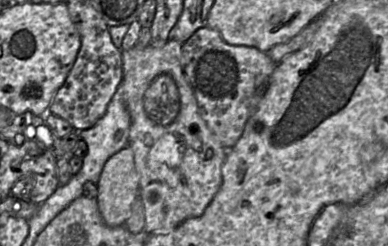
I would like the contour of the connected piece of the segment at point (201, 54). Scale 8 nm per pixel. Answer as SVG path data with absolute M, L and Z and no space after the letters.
M208 26L198 29L183 43L181 50L181 66L191 86L199 107L199 113L215 138L225 149L231 149L243 134L248 119L256 111L265 95L270 77L277 63L254 47L230 45L223 40L220 33Z

